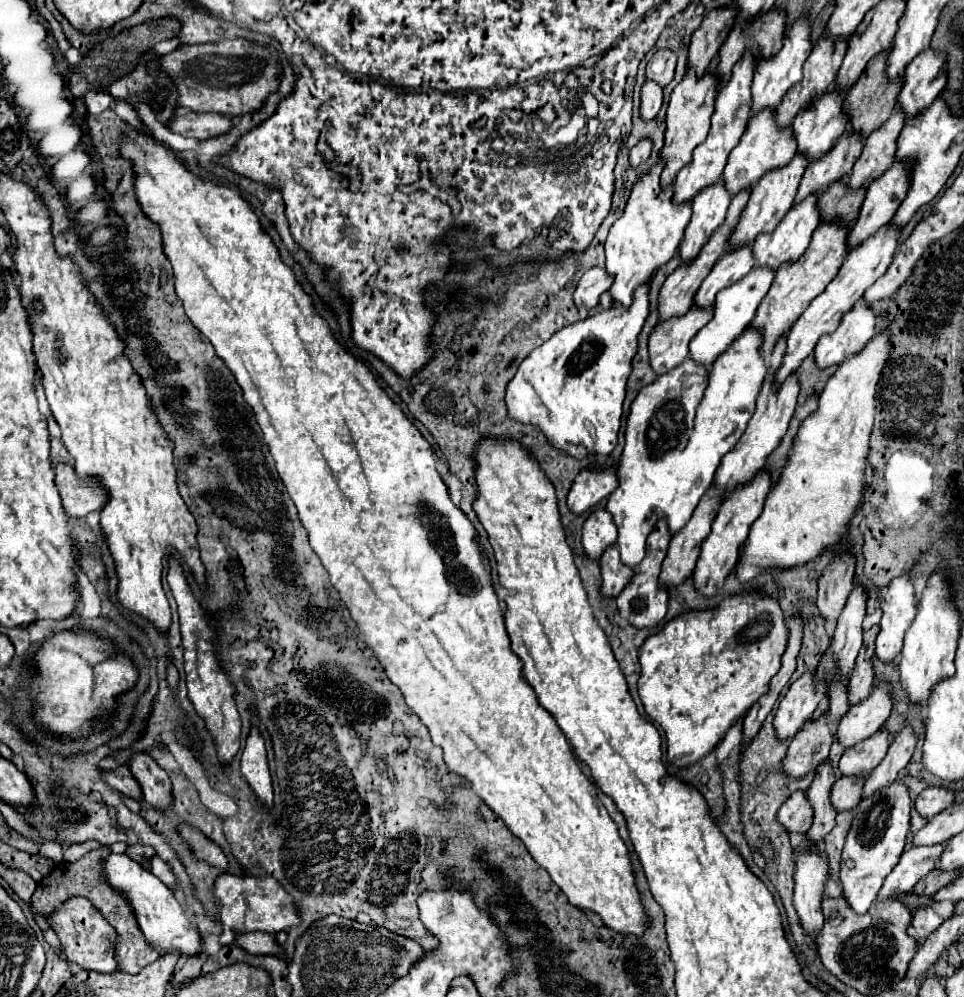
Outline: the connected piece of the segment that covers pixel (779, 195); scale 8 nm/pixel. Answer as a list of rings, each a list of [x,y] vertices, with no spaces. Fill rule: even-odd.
[[[796,154],[784,168],[774,168],[772,172],[768,172],[768,176],[762,176],[756,182],[756,186],[752,188],[748,206],[742,212],[742,218],[738,222],[738,228],[734,228],[734,234],[730,238],[732,246],[744,246],[746,242],[752,242],[758,234],[772,232],[776,228],[776,224],[784,218],[784,214],[788,212],[788,208],[794,202],[794,196],[796,196],[796,190],[798,190],[798,184],[802,180],[806,166],[808,166],[808,160],[800,154]]]

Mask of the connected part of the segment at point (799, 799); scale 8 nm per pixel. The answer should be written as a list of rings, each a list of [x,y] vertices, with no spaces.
[[[802,790],[790,794],[778,812],[778,820],[788,832],[808,832],[812,826],[812,806]]]

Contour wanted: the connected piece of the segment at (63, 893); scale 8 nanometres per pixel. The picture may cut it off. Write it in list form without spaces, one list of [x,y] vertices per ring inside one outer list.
[[[102,846],[102,848],[98,848],[98,850],[90,850],[88,854],[84,854],[84,856],[82,856],[78,862],[74,862],[74,864],[62,862],[62,864],[58,864],[58,866],[54,866],[54,870],[38,882],[38,888],[36,888],[36,892],[32,894],[32,898],[30,898],[30,910],[32,910],[32,914],[40,914],[40,916],[44,916],[44,918],[48,920],[50,914],[58,909],[61,904],[71,896],[88,898],[88,900],[100,910],[100,914],[102,914],[102,916],[116,928],[116,932],[118,932],[118,968],[124,970],[124,972],[128,972],[128,974],[136,974],[136,972],[140,972],[144,966],[148,966],[148,964],[152,964],[154,960],[158,960],[160,952],[158,952],[156,948],[152,948],[152,946],[146,942],[144,934],[140,932],[140,926],[138,926],[138,922],[136,922],[136,916],[134,916],[134,910],[132,910],[130,902],[128,902],[124,896],[120,896],[120,892],[118,892],[116,888],[112,888],[112,886],[104,880],[100,866],[106,862],[108,854],[110,854],[110,848],[108,848],[108,846]]]

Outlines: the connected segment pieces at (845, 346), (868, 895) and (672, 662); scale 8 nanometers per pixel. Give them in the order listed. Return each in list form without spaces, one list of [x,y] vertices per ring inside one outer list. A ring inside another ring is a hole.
[[[860,298],[852,310],[848,310],[838,328],[832,334],[820,336],[814,352],[816,352],[816,364],[820,368],[842,364],[844,358],[854,356],[864,348],[864,342],[870,340],[870,336],[876,334],[874,330],[876,316],[872,306]]]
[[[892,782],[888,788],[876,792],[874,796],[862,798],[852,812],[854,818],[846,836],[846,844],[842,848],[840,880],[844,886],[844,896],[848,898],[850,906],[858,914],[864,914],[876,900],[884,878],[898,864],[900,854],[906,846],[906,834],[910,828],[908,786]]]
[[[748,592],[748,594],[734,594],[734,596],[728,596],[720,602],[720,606],[716,608],[708,608],[708,610],[692,610],[692,612],[686,612],[686,614],[680,614],[676,618],[672,618],[660,632],[648,636],[644,640],[644,644],[638,648],[638,658],[640,658],[640,666],[642,666],[642,672],[640,672],[640,680],[638,680],[638,694],[640,694],[640,700],[644,704],[644,710],[646,714],[654,720],[654,722],[660,722],[660,726],[664,728],[664,734],[666,734],[666,740],[670,744],[670,758],[672,760],[682,760],[682,764],[678,766],[686,766],[686,764],[692,764],[694,760],[700,760],[702,756],[706,756],[710,750],[714,750],[714,746],[726,736],[728,728],[732,726],[732,722],[736,718],[742,718],[748,708],[768,690],[768,682],[770,678],[780,670],[780,664],[782,664],[782,654],[786,650],[786,644],[788,644],[788,630],[786,630],[786,620],[784,620],[784,612],[778,604],[778,598],[770,598],[770,596],[760,596],[758,592]]]

